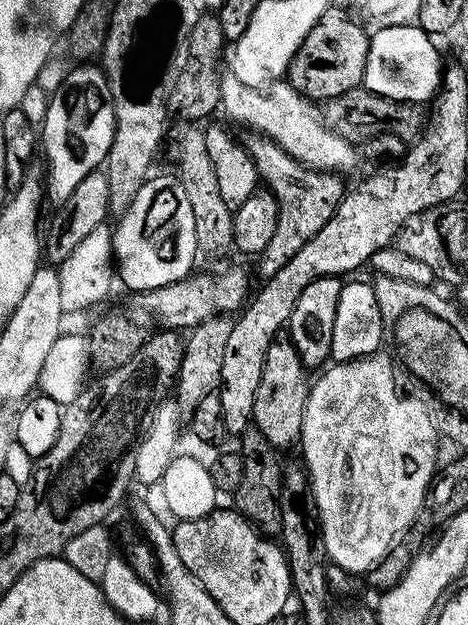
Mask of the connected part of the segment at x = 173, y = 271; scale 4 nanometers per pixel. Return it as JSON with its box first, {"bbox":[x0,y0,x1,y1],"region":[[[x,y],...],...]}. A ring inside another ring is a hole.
{"bbox":[113,174,199,292],"region":[[[176,174],[157,175],[146,179],[139,189],[135,201],[120,216],[118,227],[113,231],[113,258],[119,279],[126,283],[130,292],[150,291],[163,285],[171,285],[184,279],[194,270],[193,258],[199,255],[195,241],[195,216],[191,214],[191,205],[187,202],[187,193]]]}

